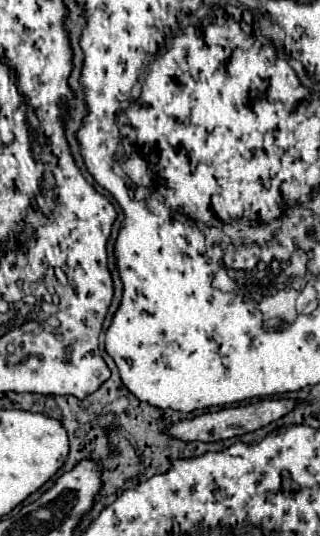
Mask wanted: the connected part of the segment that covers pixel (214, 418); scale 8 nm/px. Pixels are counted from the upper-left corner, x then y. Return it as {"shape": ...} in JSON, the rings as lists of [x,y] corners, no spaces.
{"shape":[[[263,399],[259,403],[251,403],[251,405],[243,405],[243,407],[229,407],[229,409],[205,413],[205,415],[193,417],[193,419],[183,419],[183,421],[175,423],[175,427],[171,427],[171,435],[175,435],[177,439],[183,439],[183,441],[207,441],[207,443],[231,439],[231,437],[239,437],[239,435],[245,435],[249,431],[255,431],[259,427],[265,427],[271,421],[277,421],[279,417],[289,413],[293,409],[293,405],[295,405],[293,401]]]}

